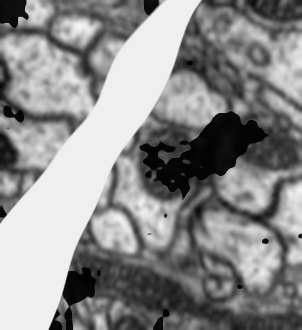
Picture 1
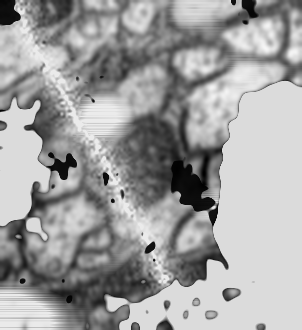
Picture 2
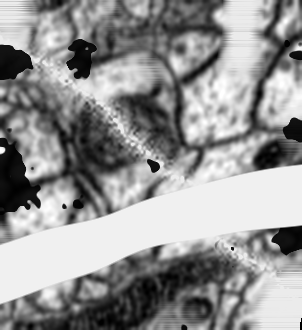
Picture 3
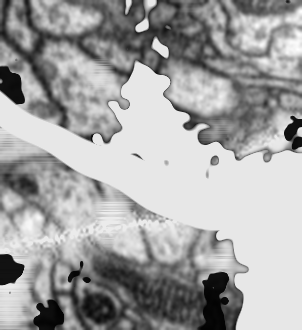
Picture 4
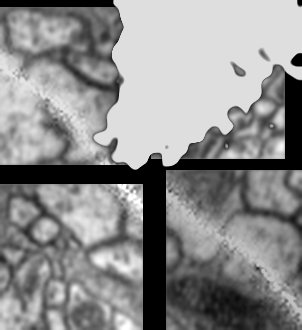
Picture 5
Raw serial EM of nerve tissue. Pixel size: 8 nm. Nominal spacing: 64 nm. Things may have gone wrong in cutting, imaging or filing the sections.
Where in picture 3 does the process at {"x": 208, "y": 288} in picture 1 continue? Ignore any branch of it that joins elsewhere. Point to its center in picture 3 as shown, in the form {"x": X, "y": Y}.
{"x": 88, "y": 290}

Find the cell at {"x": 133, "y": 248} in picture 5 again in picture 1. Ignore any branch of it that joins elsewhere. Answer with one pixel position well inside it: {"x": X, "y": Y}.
{"x": 113, "y": 229}

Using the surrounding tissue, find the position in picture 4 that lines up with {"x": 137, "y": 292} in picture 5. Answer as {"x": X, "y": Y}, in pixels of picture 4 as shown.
{"x": 141, "y": 281}

